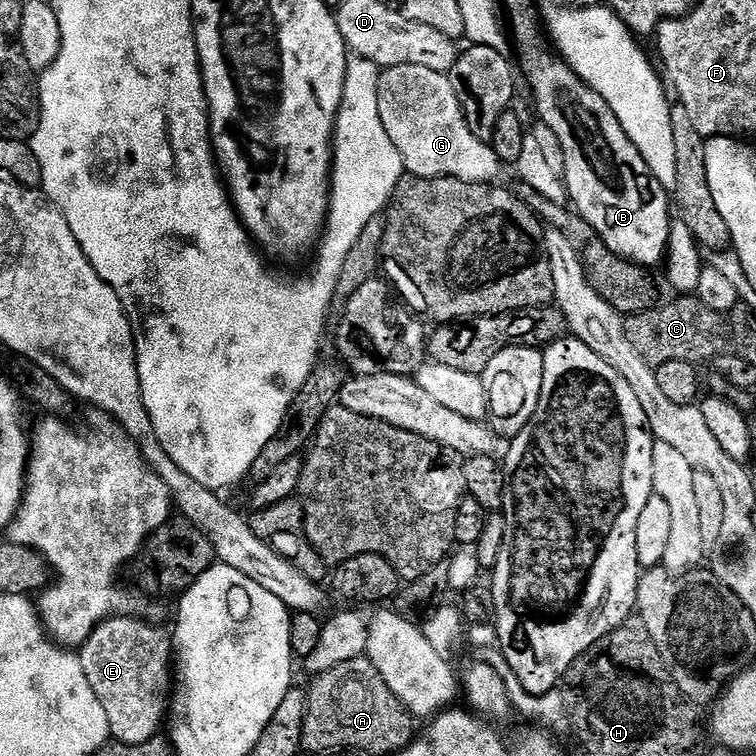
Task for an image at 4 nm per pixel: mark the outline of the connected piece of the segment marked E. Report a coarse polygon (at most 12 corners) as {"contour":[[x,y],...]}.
{"contour":[[134,616],[78,652],[111,739],[141,744],[170,712],[174,640]]}

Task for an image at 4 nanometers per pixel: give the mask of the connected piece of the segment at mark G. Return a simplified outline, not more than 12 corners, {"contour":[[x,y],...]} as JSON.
{"contour":[[385,68],[378,115],[410,176],[499,181],[451,75]]}

